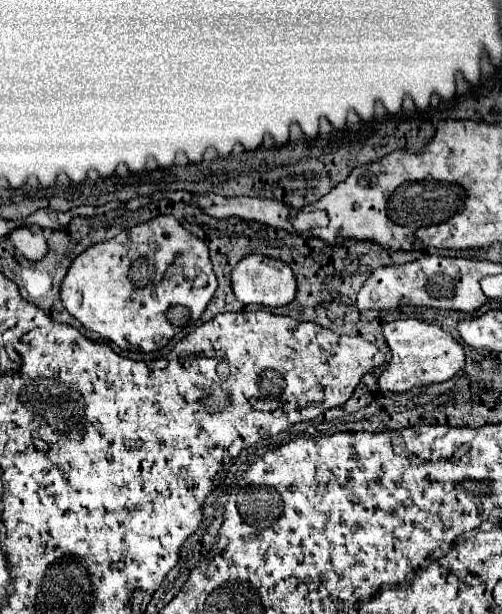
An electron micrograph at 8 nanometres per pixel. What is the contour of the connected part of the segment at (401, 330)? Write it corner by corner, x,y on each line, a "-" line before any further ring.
399,319
383,325
383,335
391,349
391,361
377,379
381,391
401,393
421,385
443,383
451,379
465,363
463,347
451,335
447,335
439,325
429,325
419,319

